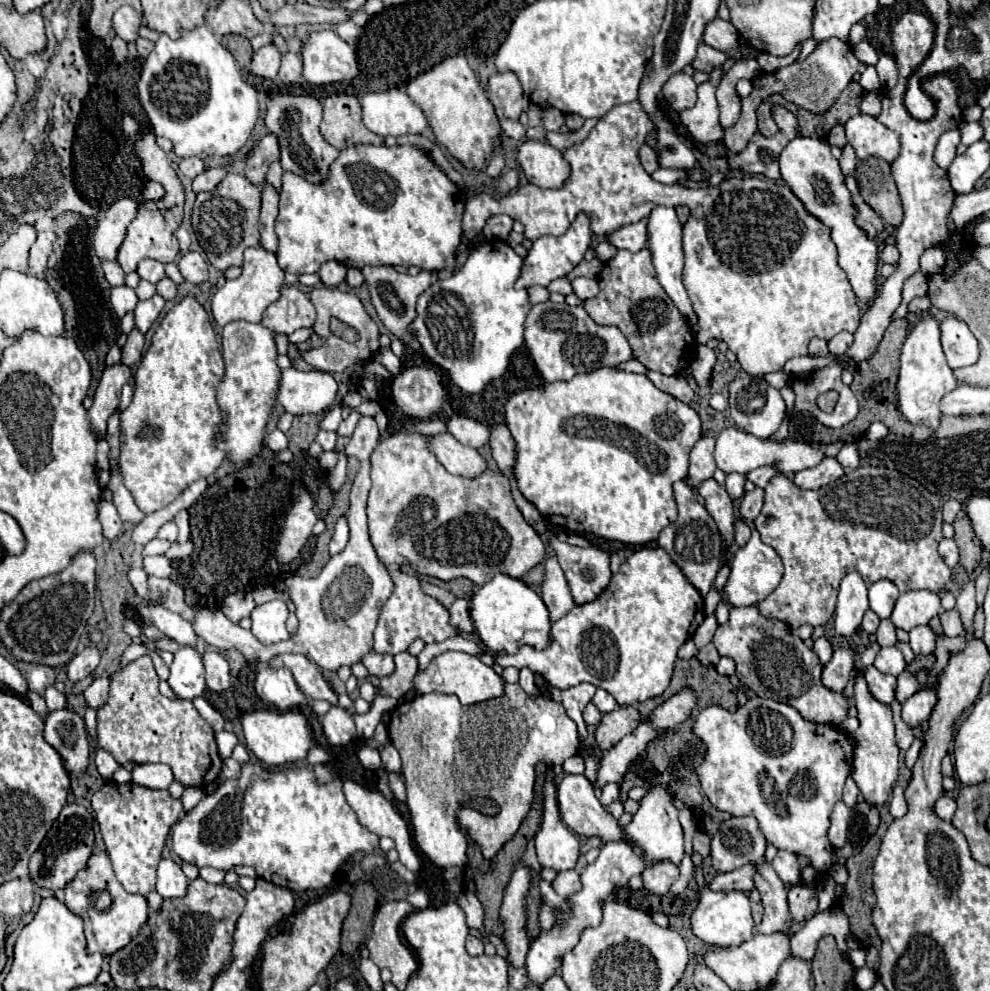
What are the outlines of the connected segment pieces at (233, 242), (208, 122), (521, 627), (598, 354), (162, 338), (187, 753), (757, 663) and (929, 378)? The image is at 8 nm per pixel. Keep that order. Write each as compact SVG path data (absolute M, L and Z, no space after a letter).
M229 172L213 192L197 194L193 206L193 230L205 250L209 262L217 270L227 270L229 266L243 264L243 250L249 246L259 246L259 210L261 210L261 190L251 184L245 176Z
M207 26L195 28L191 32L183 32L179 40L171 40L169 36L161 34L159 42L155 44L153 52L143 64L137 90L155 136L169 138L173 142L173 152L181 158L233 156L247 142L255 126L255 120L259 116L257 90L241 78L235 58L225 46L221 46L221 42L213 36L213 32Z
M497 574L491 582L481 586L477 594L473 594L471 618L483 644L497 654L515 654L525 644L535 650L543 650L551 642L551 620L543 600L525 582L505 574Z
M553 302L535 304L527 316L525 344L531 352L531 358L539 374L547 382L571 380L575 374L593 372L603 366L613 368L621 362L635 358L621 330L615 326L595 324L581 304L579 306L569 306L565 302L563 304L553 304Z
M187 296L175 304L171 312L161 320L149 350L145 352L141 366L135 372L135 390L131 404L121 412L121 458L119 468L125 488L133 494L137 506L151 514L171 504L189 484L213 474L225 460L225 454L215 446L213 434L217 432L223 412L217 406L215 392L225 372L219 342L215 338L211 320L203 306Z
M151 656L137 658L131 666L123 668L119 674L113 674L111 678L111 690L107 704L97 712L97 734L99 734L99 748L107 750L119 764L167 764L173 770L173 776L183 786L195 786L205 788L211 782L217 780L221 772L223 760L217 754L215 734L211 726L199 716L195 706L191 702L175 702L165 696L161 696L159 688L159 676L153 668Z
M731 608L727 624L719 626L713 638L721 656L729 656L737 664L737 678L761 698L785 702L801 712L805 720L817 724L839 724L849 716L851 698L843 692L831 692L821 682L823 664L805 642L791 632L791 626L761 616L759 608Z
M917 316L917 322L911 326L909 336L901 350L901 368L899 368L899 380L897 380L897 408L899 408L901 416L907 422L917 424L917 426L927 426L931 430L939 428L941 416L943 416L941 398L955 388L957 388L957 378L953 376L953 370L947 366L947 360L941 350L941 342L939 342L939 322L933 316Z

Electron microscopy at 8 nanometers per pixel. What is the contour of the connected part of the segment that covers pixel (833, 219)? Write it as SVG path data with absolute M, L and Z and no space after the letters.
M797 136L781 152L779 164L781 164L781 176L789 184L789 188L795 192L795 196L805 204L805 208L813 216L817 216L823 224L831 228L831 238L839 250L839 266L845 270L855 296L863 302L869 302L877 292L877 286L875 286L877 246L855 224L855 206L845 186L839 162L831 156L831 146L823 140Z

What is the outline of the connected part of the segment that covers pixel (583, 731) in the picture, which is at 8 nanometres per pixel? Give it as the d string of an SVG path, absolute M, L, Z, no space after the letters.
M583 682L583 684L577 684L577 686L573 686L573 688L567 688L567 690L563 690L561 692L561 702L563 702L563 706L565 706L565 710L567 710L567 716L571 718L571 720L575 720L575 724L577 724L578 733L582 741L582 750L584 751L583 755L587 756L593 752L593 744L588 741L588 731L586 724L583 720L583 708L591 702L591 698L595 696L595 686L593 684L587 684L587 682Z

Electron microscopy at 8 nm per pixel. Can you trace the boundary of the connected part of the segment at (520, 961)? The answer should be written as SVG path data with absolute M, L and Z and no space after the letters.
M521 864L513 874L511 880L505 888L503 894L503 904L501 904L501 924L505 928L501 940L507 948L507 962L513 968L523 968L525 966L525 954L529 948L529 934L525 930L525 900L531 888L531 870L527 864Z

